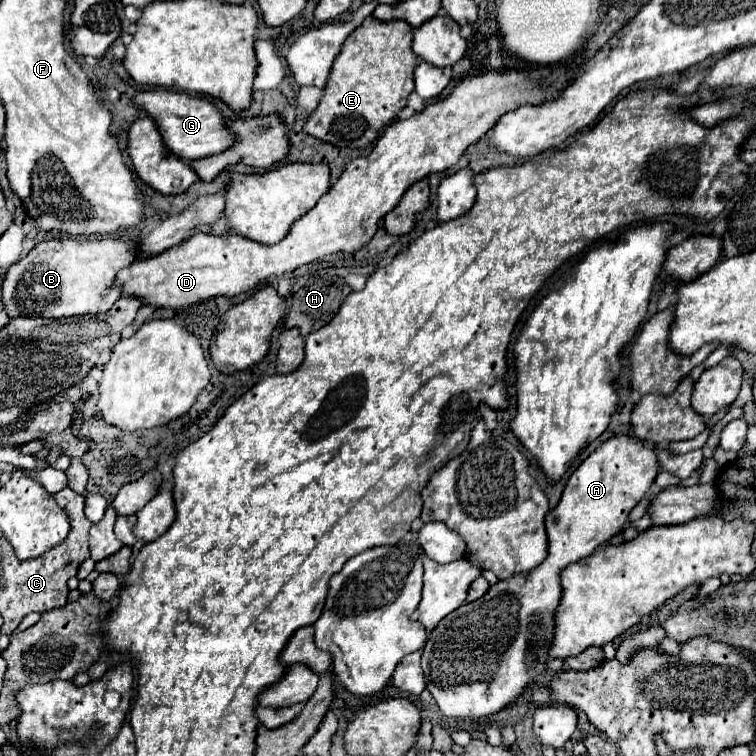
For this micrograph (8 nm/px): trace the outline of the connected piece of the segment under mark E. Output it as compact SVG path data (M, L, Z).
M374 16L366 18L350 38L346 38L342 46L342 54L338 54L334 62L334 70L330 72L330 82L324 90L324 96L318 104L318 108L310 114L310 118L304 124L304 132L320 138L324 142L330 142L340 148L368 148L384 126L388 126L400 110L406 108L408 96L414 90L414 70L418 66L418 56L412 50L412 28L402 20L390 20L382 22Z

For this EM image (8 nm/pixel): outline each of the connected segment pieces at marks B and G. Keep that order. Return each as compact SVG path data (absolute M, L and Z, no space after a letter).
M126 238L102 240L48 240L36 244L30 254L12 264L2 282L2 304L10 318L44 316L68 318L108 312L122 296L110 284L116 272L136 260L136 246Z
M146 90L146 92L138 92L134 100L142 106L142 110L146 110L154 118L156 126L162 132L166 148L188 162L218 154L234 146L234 134L226 130L226 120L222 112L204 98L188 96L184 92L172 92L172 90Z

